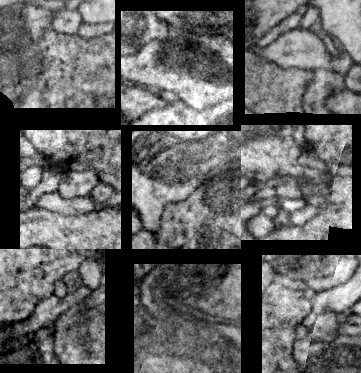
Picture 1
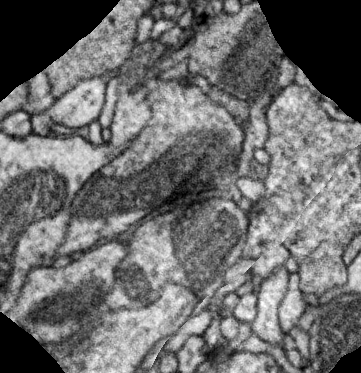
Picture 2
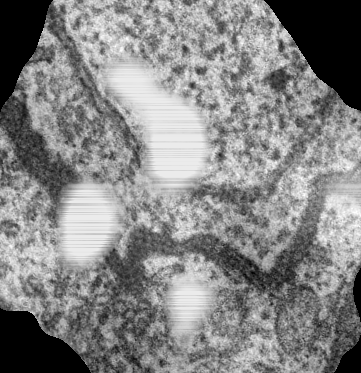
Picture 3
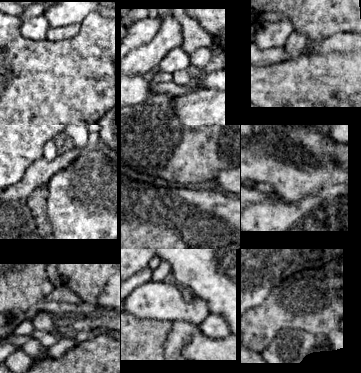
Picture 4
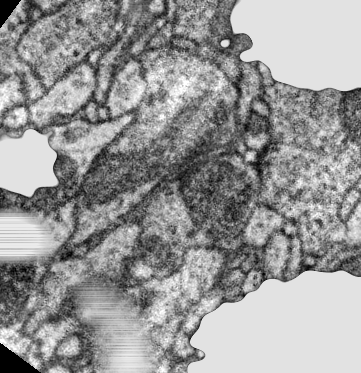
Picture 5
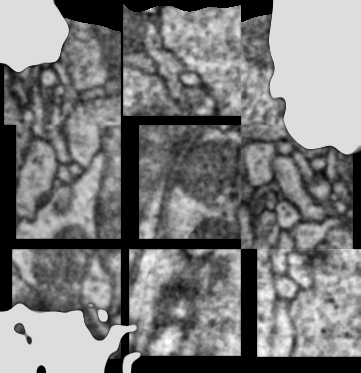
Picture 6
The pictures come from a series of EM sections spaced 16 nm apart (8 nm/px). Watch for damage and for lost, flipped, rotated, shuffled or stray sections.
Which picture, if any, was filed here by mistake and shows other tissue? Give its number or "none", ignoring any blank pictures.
3

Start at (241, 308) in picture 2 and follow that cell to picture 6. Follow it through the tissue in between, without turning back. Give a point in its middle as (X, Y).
(288, 217)

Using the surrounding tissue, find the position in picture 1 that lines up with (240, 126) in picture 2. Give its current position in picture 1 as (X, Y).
(55, 326)

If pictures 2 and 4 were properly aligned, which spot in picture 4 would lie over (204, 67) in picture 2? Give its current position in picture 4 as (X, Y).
(40, 280)

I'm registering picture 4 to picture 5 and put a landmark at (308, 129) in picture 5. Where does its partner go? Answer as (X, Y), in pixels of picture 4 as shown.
(33, 112)

